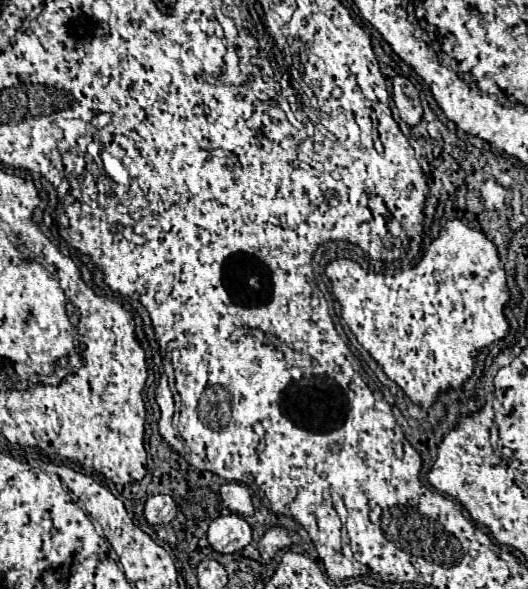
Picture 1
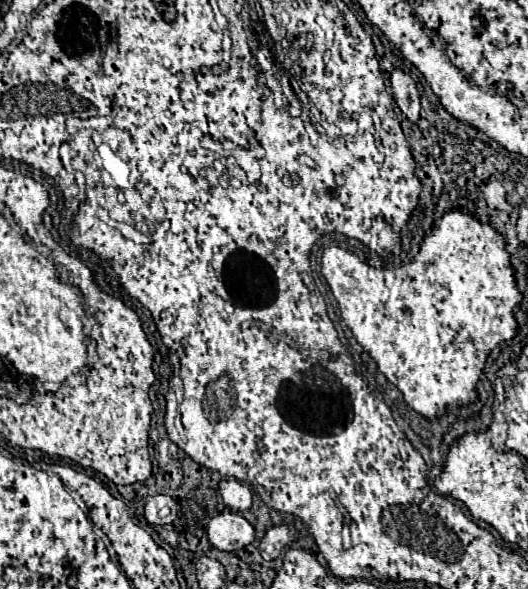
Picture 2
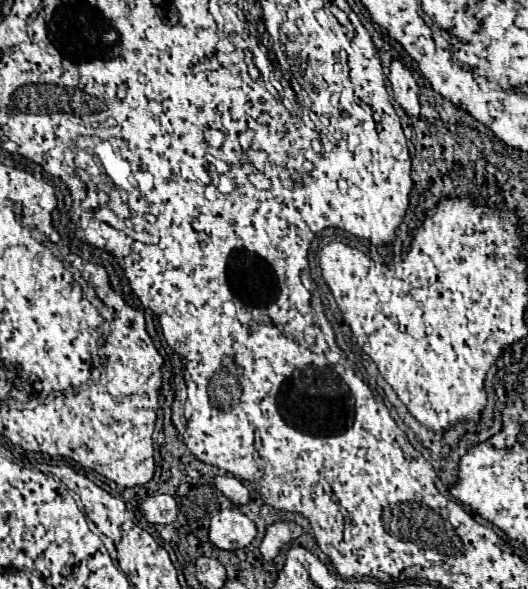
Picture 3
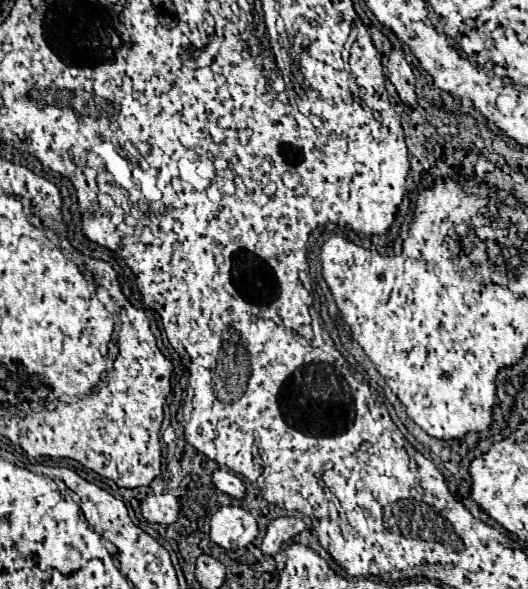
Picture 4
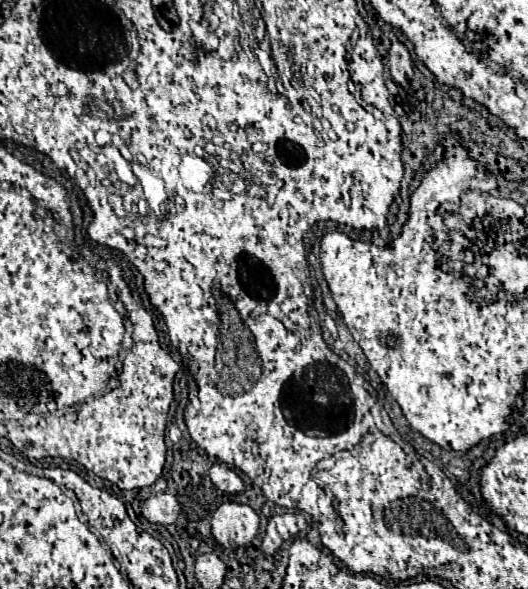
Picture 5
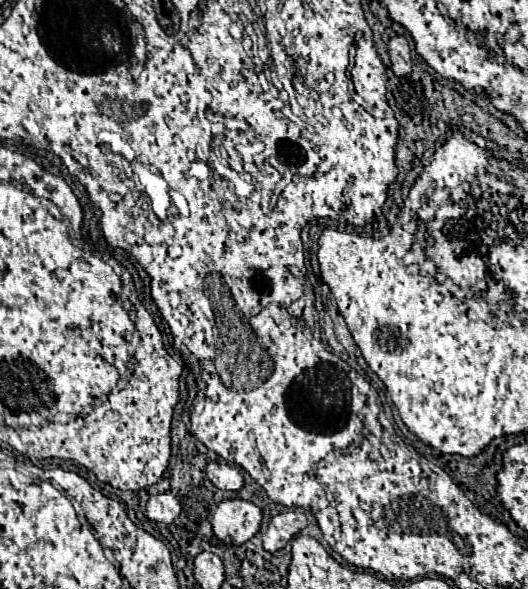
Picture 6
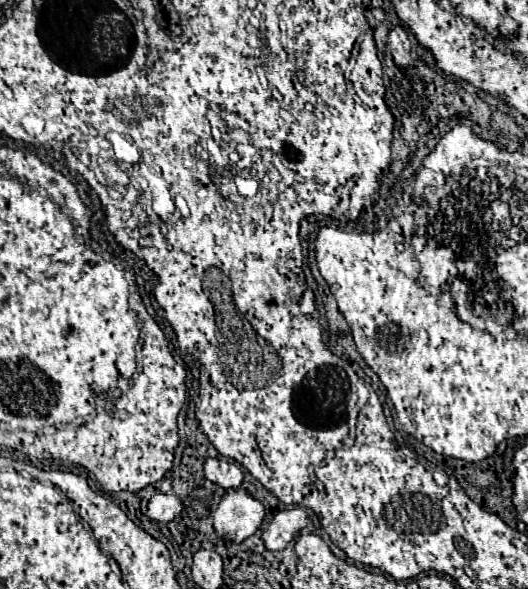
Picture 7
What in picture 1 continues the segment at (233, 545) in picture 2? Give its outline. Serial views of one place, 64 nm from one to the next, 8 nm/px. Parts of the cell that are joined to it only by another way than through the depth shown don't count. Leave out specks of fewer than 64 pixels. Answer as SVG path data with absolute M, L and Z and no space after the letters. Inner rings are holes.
M238 514L218 516L210 522L208 542L220 554L234 554L252 542L252 528Z

